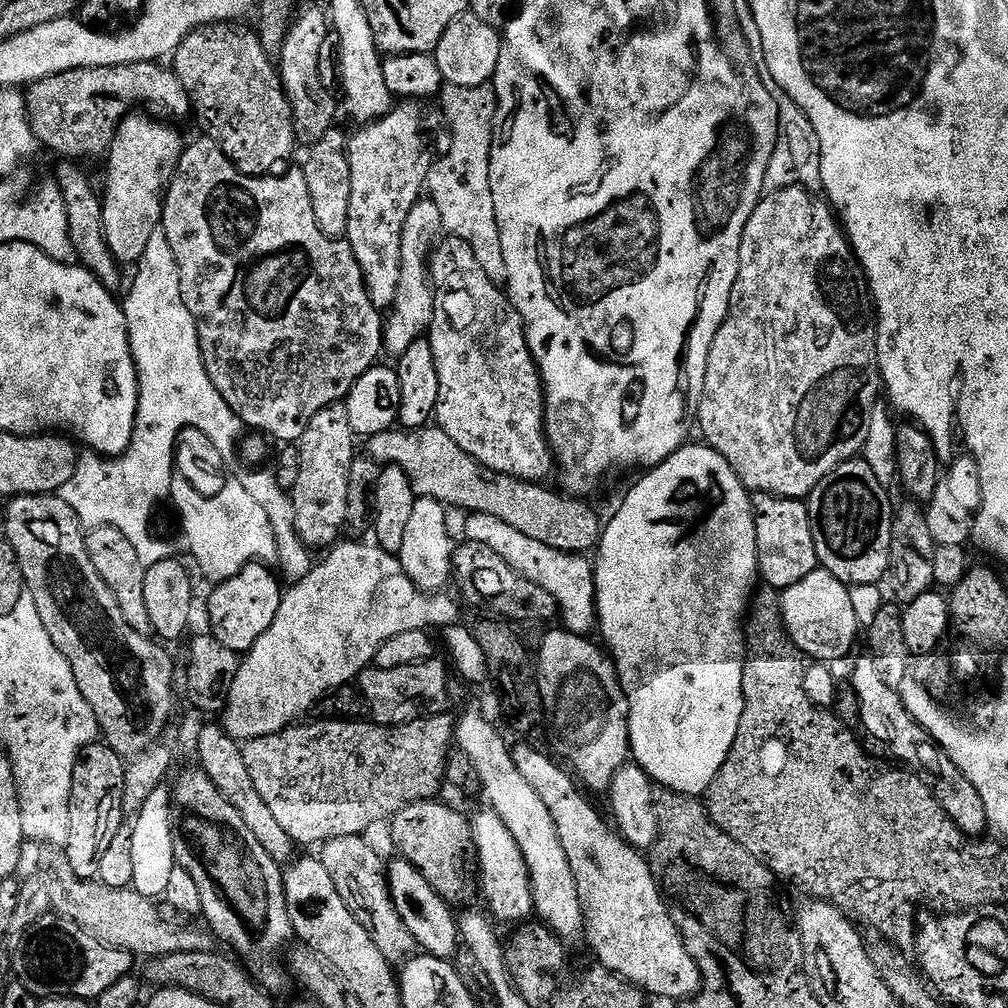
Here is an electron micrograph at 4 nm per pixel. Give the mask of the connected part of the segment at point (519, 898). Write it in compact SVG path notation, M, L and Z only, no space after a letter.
M495 810L483 811L476 817L473 815L470 820L472 840L476 844L478 888L482 896L484 892L484 900L488 903L487 911L491 919L501 925L504 923L516 926L527 921L534 912L532 875L528 873L526 858L522 858L522 850L518 850L518 842L514 842L514 834L506 830L506 822L502 822L502 818Z

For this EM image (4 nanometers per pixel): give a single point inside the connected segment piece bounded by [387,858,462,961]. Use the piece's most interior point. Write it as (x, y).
(436, 929)

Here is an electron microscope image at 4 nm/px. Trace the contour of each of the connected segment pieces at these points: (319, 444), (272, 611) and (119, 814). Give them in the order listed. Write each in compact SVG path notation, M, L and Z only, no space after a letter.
M344 402L318 410L318 414L310 418L310 426L306 426L306 434L302 434L298 442L301 469L290 495L297 532L308 549L331 549L345 531L346 490L350 486L350 466L358 455L356 443L358 440L350 426L348 405Z
M248 564L234 578L215 585L210 598L210 626L212 636L237 654L246 654L270 630L280 609L282 587L276 581L277 573L266 564Z
M88 744L80 752L72 775L72 797L70 798L70 835L66 837L63 852L70 862L74 874L82 880L97 879L102 870L102 858L114 834L125 827L123 810L123 782L125 761L108 744Z

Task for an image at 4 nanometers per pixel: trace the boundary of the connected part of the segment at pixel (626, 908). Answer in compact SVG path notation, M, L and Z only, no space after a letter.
M520 742L520 745L512 748L512 757L518 766L518 774L522 774L522 778L526 778L530 786L534 786L538 798L546 802L546 810L550 810L554 826L558 826L562 850L566 850L570 870L574 870L574 882L578 882L578 898L584 911L586 941L588 940L589 946L596 951L595 959L628 983L635 984L649 997L665 996L668 1000L685 999L684 1001L694 997L701 989L700 967L686 950L678 926L672 921L672 913L668 911L667 903L660 895L660 887L652 877L652 868L647 859L632 845L626 843L623 836L613 831L607 819L604 821L596 813L595 806L587 800L589 797L581 791L577 781L547 751L539 752L536 748L539 747L528 742Z

